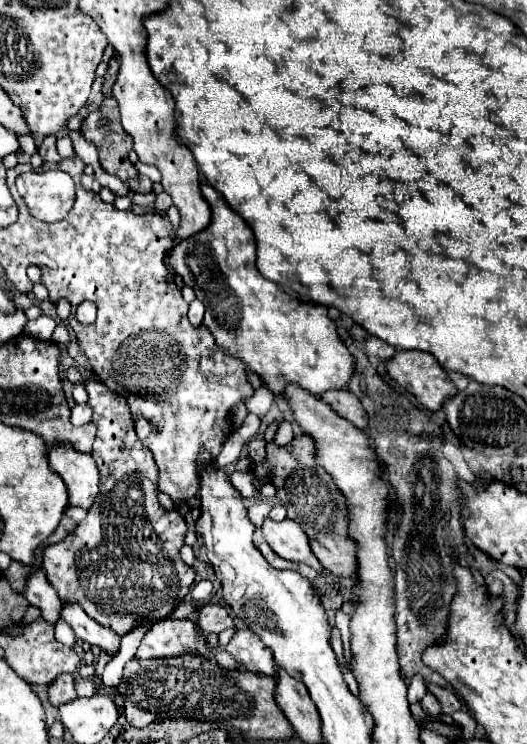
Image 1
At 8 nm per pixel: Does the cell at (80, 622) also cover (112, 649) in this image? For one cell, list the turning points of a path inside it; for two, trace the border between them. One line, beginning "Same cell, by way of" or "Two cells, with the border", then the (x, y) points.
Same cell, by way of (89, 624)

